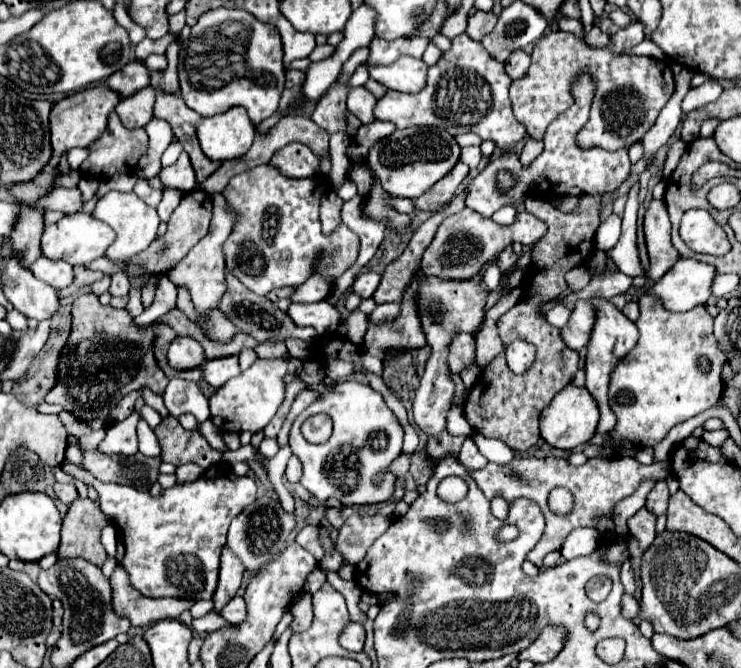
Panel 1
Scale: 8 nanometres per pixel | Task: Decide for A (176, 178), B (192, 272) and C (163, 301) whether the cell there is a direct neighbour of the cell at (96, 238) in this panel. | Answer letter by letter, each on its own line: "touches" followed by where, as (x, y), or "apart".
A: apart
B: apart
C: apart

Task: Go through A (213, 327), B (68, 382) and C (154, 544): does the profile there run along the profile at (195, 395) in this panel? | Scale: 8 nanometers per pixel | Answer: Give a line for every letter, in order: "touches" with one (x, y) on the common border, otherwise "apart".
A: apart
B: touches (165, 387)
C: apart

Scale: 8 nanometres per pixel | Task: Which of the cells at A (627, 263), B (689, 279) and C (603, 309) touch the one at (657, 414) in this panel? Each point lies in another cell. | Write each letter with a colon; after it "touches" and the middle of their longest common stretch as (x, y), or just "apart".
A: apart
B: touches (665, 307)
C: touches (610, 374)

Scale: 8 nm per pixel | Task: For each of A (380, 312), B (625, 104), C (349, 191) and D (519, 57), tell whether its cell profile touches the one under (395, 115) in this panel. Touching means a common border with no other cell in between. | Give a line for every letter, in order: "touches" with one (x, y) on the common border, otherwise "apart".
A: apart
B: touches (513, 113)
C: apart
D: touches (507, 73)

